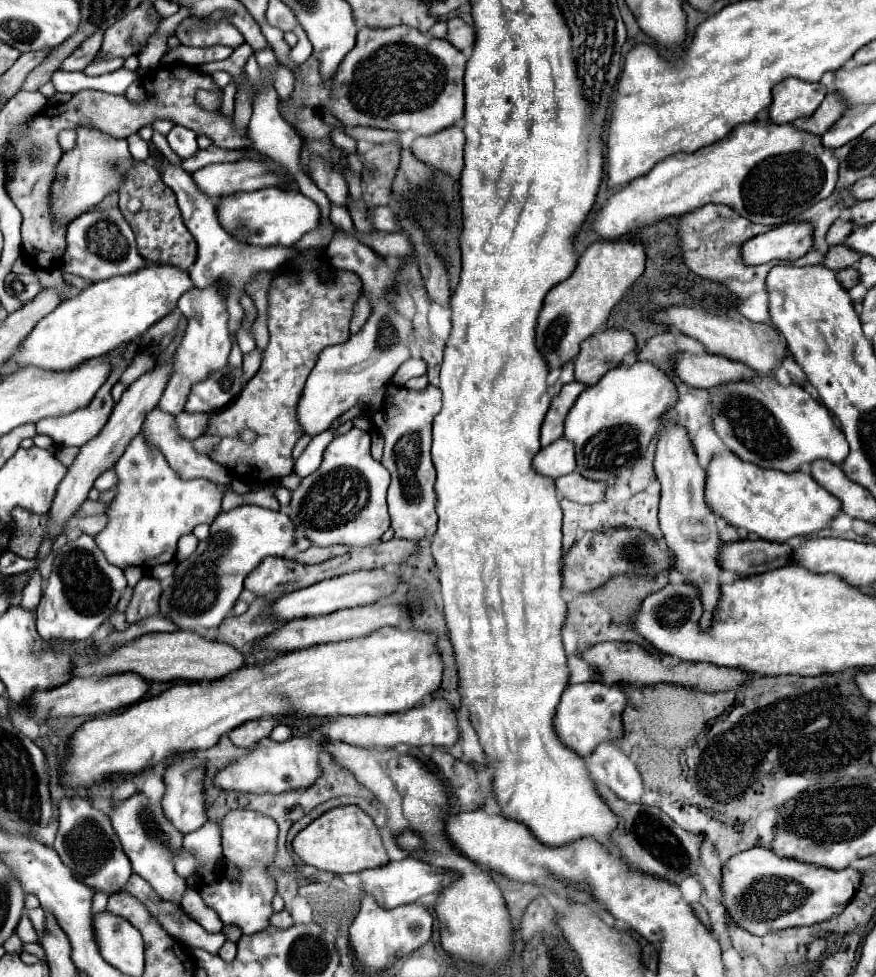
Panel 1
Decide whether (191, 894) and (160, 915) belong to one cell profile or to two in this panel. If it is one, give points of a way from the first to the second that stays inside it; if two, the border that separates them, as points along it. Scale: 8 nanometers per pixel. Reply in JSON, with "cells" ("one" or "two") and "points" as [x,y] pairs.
{"cells":"two","points":[[180,907],[194,921],[196,921],[196,923],[199,923],[206,931],[208,931],[208,933],[217,933],[222,931]]}

